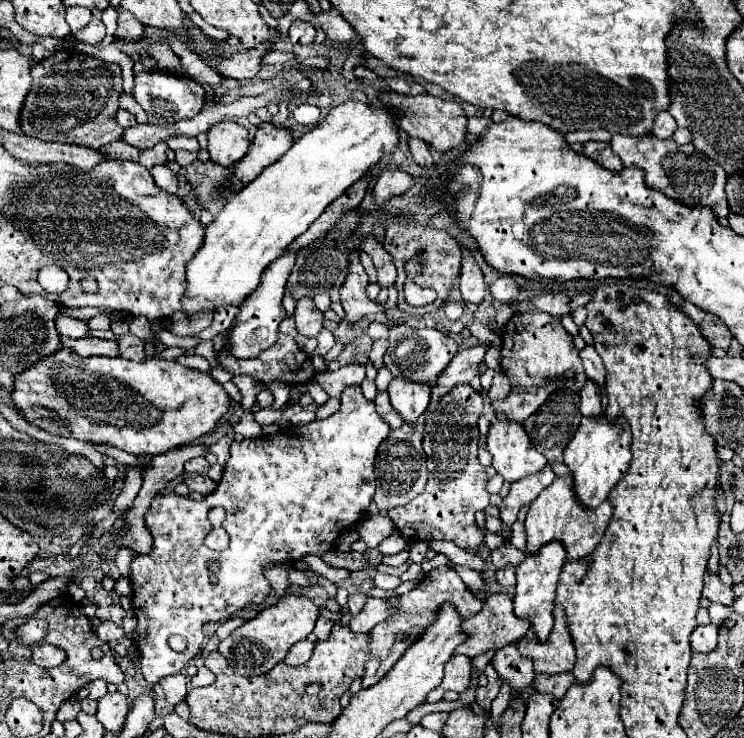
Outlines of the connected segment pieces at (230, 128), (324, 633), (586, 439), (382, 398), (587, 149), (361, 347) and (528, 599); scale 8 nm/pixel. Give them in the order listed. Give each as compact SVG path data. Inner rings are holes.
M234 121L216 123L208 131L210 161L222 167L230 167L236 161L240 161L246 155L248 145L250 145L248 131Z
M320 615L318 617L318 621L316 621L316 627L314 627L314 635L322 641L322 639L328 639L328 635L330 635L330 631L332 631L332 621L328 619L328 615Z
M582 417L578 433L564 449L564 463L572 473L574 495L582 507L596 509L602 501L606 501L610 489L624 477L624 473L630 467L632 459L630 443L632 443L630 427L626 427L622 419L618 419L618 423L614 425L606 417L600 419Z
M386 391L378 393L376 399L374 399L374 403L376 403L376 411L378 411L378 415L382 417L384 423L390 425L390 429L398 429L398 427L402 427L402 419L398 417L398 413L394 413L394 409L392 409L392 405L390 405L390 401L388 401L388 393L386 393Z
M588 141L588 143L580 143L580 145L574 143L574 145L570 145L570 147L572 147L576 153L594 159L600 167L604 167L604 169L608 169L608 171L618 173L618 171L624 169L622 161L618 161L618 155L614 155L614 151L610 149L608 143L602 143L602 141Z
M368 335L358 337L356 341L352 341L346 349L342 349L342 353L328 365L328 371L336 371L344 365L350 363L358 363L358 365L366 365L368 363L368 353L372 349L372 339Z
M552 541L550 545L542 547L542 553L538 557L526 557L516 567L514 615L520 617L520 619L528 619L530 621L538 641L546 641L548 633L552 631L552 625L554 625L554 617L552 617L554 589L558 585L558 575L560 575L562 567L564 567L564 557L566 557L566 551L562 549L562 545L558 545L558 541Z

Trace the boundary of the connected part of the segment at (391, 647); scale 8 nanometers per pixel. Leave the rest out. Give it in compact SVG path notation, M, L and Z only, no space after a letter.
M442 565L438 569L432 569L430 573L426 573L426 577L418 583L418 587L404 595L402 601L398 603L396 599L390 599L396 607L394 615L386 621L380 621L372 631L370 631L370 659L366 663L364 669L364 677L362 677L362 689L372 687L374 683L378 683L392 667L394 663L406 653L406 649L418 641L418 637L426 631L426 627L430 627L436 621L436 613L440 611L440 607L444 603L454 605L460 611L462 619L472 617L474 613L478 613L482 609L482 603L474 597L474 593L470 593L470 589L464 585L464 581L458 577L458 573L454 569L450 569L448 565Z

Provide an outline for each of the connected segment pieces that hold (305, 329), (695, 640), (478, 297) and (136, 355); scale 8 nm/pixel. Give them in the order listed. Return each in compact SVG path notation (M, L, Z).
M300 299L296 303L296 313L294 313L294 321L296 321L296 329L300 335L304 337L318 337L320 329L322 329L322 313L316 309L312 299Z
M704 625L692 631L692 649L698 653L710 653L718 647L718 627Z
M463 251L463 253L459 289L465 303L479 304L484 299L484 293L486 293L484 277L482 277L478 265L474 263L470 252Z
M124 333L124 335L114 335L114 341L118 343L120 357L130 359L130 361L144 361L144 339L140 339L134 333Z

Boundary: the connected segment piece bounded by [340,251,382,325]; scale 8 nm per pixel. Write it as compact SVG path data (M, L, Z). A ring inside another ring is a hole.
M352 251L350 271L348 271L346 283L340 289L340 303L346 311L344 321L350 325L356 325L364 315L374 315L382 311L382 305L368 299L366 287L368 287L368 275L360 263L360 257L356 255L356 251Z

